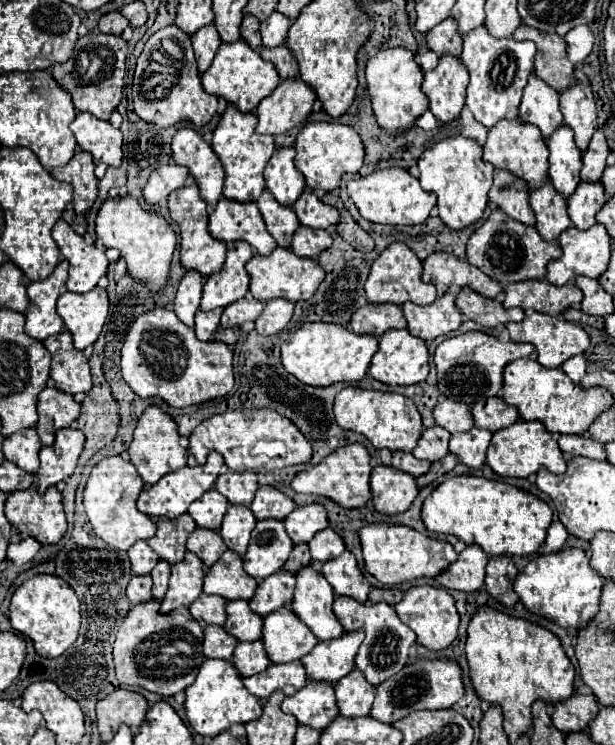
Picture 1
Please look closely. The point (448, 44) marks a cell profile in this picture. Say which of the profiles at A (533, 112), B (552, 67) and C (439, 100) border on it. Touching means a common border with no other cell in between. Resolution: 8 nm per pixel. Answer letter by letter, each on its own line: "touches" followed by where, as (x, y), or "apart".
A: apart
B: apart
C: touches (450, 55)

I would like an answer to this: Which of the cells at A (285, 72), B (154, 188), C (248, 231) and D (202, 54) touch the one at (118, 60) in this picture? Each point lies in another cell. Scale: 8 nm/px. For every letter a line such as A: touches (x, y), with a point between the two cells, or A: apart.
A: apart
B: apart
C: apart
D: apart

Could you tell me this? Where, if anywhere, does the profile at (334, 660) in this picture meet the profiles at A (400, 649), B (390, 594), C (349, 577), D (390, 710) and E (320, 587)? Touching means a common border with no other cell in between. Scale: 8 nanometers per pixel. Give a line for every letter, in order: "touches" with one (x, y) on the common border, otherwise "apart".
A: touches (359, 645)
B: apart
C: apart
D: apart
E: touches (332, 638)

